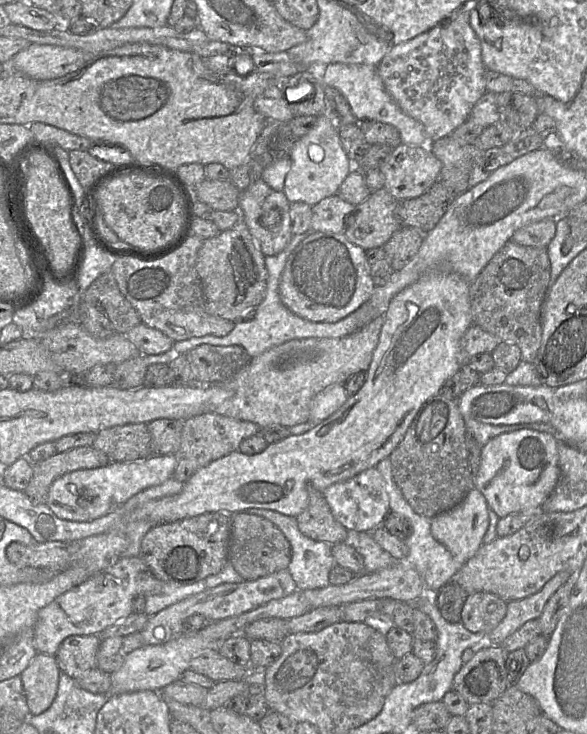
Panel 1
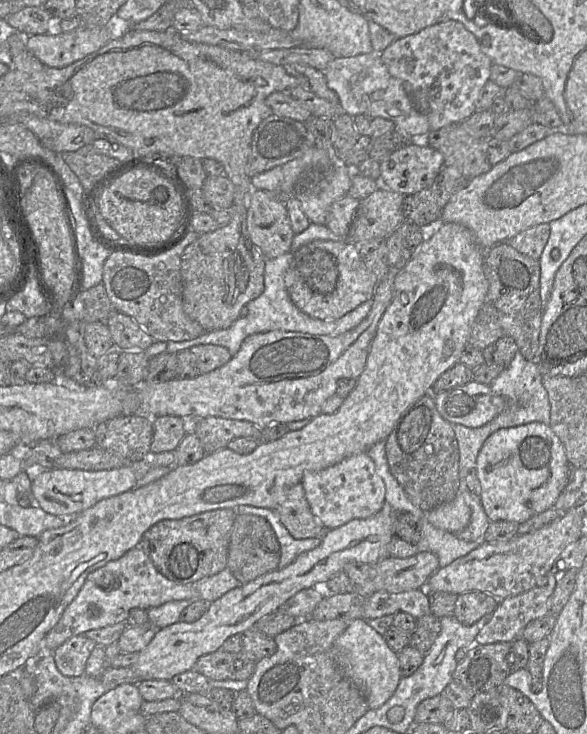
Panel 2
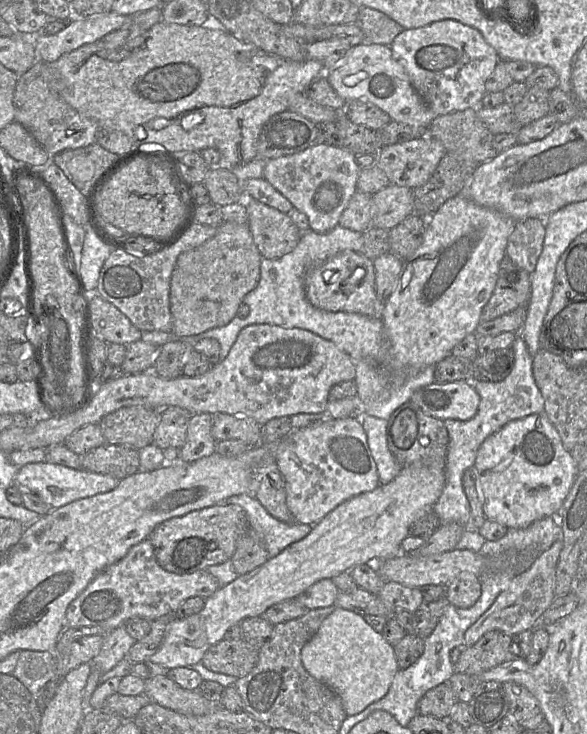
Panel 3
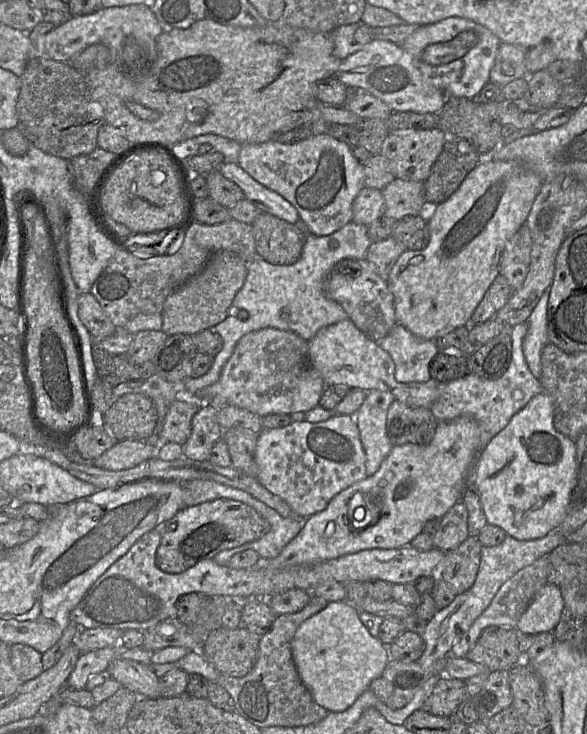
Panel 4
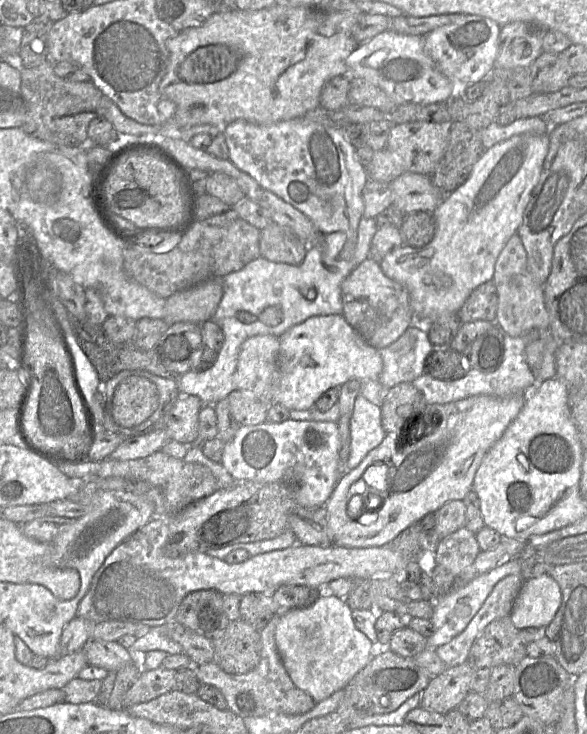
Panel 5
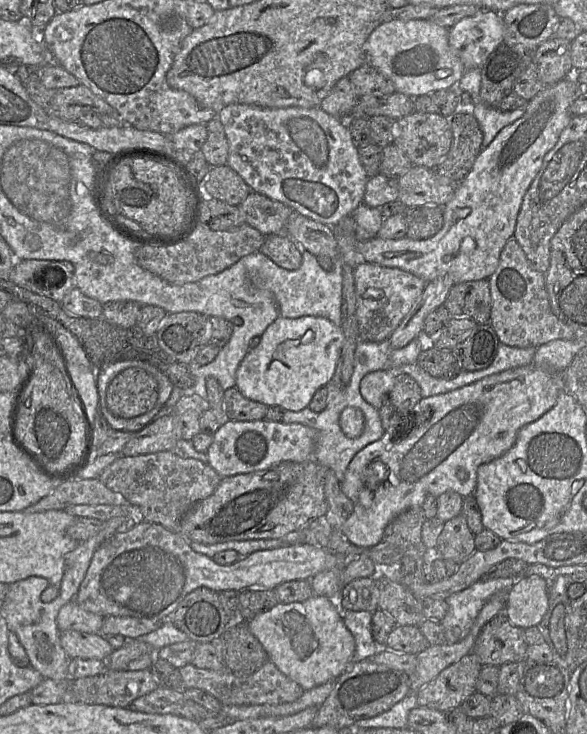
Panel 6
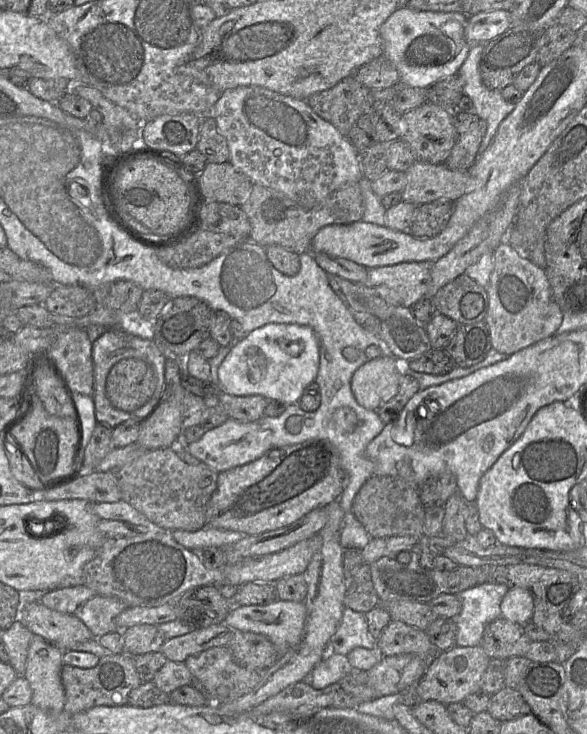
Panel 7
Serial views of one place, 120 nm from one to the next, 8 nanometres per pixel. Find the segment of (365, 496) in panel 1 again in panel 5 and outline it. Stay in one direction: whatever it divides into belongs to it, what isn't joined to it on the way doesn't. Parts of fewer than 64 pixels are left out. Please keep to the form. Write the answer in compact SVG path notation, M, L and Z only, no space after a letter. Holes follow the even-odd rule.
M288 419L281 423L264 422L258 425L241 426L234 437L225 443L220 463L235 481L292 484L294 498L298 505L309 509L318 509L324 507L339 478L342 476L342 463L339 452L340 436L337 423Z

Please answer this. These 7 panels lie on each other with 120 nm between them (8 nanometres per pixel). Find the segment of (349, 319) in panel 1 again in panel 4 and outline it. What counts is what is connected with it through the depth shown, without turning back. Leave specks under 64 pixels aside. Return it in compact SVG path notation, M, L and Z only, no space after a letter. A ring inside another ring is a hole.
M350 221L330 235L306 237L300 258L291 265L273 265L261 257L249 262L246 280L231 306L231 311L245 309L249 318L241 321L230 313L225 320L211 328L221 336L223 348L214 357L213 364L205 375L189 378L180 384L181 397L186 395L196 399L197 394L215 384L238 341L250 332L275 328L294 332L309 341L320 329L349 319L344 309L326 295L325 280L330 270L339 262L364 259L371 243L368 226Z

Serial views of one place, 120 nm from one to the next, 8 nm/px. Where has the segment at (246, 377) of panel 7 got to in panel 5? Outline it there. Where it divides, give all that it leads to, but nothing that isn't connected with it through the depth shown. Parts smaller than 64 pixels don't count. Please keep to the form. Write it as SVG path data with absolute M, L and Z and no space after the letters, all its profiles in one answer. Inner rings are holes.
M343 315L313 316L279 337L276 378L269 389L270 404L307 410L327 390L350 380L378 380L383 369L379 351L348 324Z

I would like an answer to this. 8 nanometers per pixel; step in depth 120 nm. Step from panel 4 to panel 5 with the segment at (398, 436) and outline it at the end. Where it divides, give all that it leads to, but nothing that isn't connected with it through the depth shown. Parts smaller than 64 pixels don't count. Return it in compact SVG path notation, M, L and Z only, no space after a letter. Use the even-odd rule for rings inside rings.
M410 382L399 383L389 390L381 405L381 424L386 433L397 432L405 440L410 439L415 433L414 424L421 423L428 428L428 421L431 417L425 418L424 414L427 402L424 395Z

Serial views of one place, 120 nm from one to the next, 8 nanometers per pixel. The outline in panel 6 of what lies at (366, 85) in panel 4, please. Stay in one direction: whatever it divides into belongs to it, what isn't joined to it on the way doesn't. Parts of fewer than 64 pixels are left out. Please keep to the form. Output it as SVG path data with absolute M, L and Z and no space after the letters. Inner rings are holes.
M391 19L381 23L365 43L366 63L388 78L395 92L416 98L449 89L465 73L465 67L449 44L449 29L430 19Z

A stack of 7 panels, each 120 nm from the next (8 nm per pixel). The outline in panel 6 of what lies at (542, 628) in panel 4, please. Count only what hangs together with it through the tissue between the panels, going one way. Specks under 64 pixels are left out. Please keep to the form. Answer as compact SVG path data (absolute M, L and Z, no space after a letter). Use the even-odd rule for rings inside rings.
M538 575L517 579L507 593L504 614L521 629L539 625L549 605L547 584Z

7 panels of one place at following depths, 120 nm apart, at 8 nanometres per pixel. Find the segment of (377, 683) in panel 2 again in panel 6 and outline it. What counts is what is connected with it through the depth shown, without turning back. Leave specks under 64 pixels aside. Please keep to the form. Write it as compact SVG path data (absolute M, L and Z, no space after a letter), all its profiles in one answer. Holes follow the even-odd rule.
M312 595L302 602L279 602L270 610L256 615L249 621L244 621L251 633L260 641L268 659L288 678L299 684L304 690L310 690L328 681L335 681L353 663L355 640L347 629L342 611L337 601L324 596Z

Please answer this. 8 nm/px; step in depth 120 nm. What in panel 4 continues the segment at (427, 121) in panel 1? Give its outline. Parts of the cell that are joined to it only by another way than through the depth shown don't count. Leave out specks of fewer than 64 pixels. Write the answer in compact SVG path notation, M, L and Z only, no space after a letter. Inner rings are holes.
M452 16L433 24L418 27L401 46L412 56L415 66L428 83L442 90L448 97L472 99L490 81L490 71L500 44L500 39L482 24L467 18Z

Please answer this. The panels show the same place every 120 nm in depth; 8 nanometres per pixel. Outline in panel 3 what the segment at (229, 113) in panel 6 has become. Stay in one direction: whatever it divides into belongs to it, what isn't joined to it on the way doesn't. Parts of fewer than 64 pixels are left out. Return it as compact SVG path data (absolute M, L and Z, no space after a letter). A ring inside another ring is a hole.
M318 143L299 153L267 160L263 178L307 216L309 230L326 233L338 225L342 212L357 191L361 169L355 157L341 146Z

